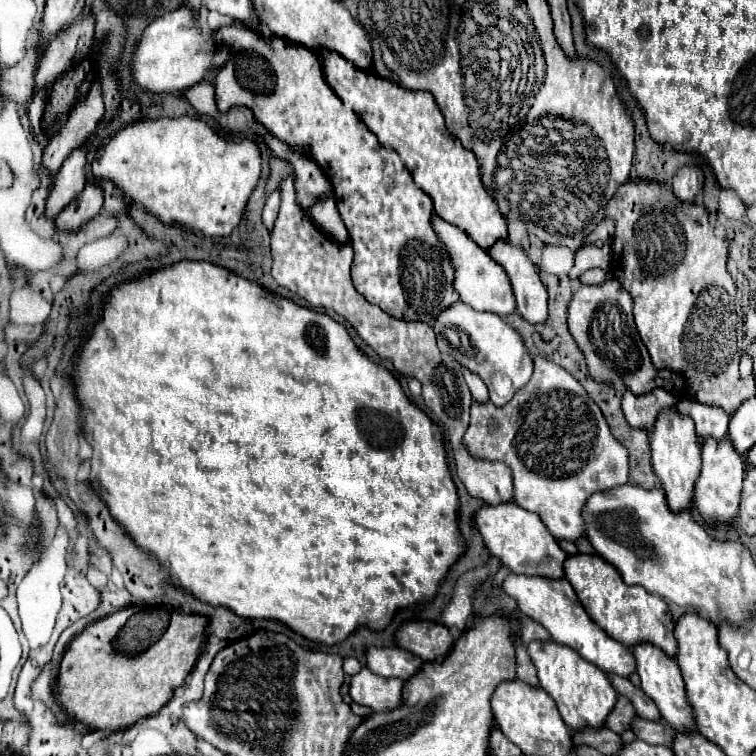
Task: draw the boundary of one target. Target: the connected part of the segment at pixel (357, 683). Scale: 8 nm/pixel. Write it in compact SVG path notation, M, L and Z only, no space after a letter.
M363 668L351 678L351 698L357 704L369 706L373 712L393 710L393 706L401 704L401 690L403 680L399 678L385 678L373 674L369 668Z

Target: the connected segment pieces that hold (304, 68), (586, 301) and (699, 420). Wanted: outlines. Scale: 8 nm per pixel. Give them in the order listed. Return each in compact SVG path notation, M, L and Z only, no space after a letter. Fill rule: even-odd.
M241 22L221 26L213 36L219 48L229 50L229 58L215 72L213 82L219 112L227 112L231 106L245 106L255 114L257 122L263 124L267 132L277 136L287 146L299 148L305 156L315 160L333 184L339 214L353 240L355 260L351 274L355 288L371 304L381 306L381 310L393 314L395 318L433 324L437 314L459 298L453 290L453 268L449 266L449 258L445 258L445 250L441 250L441 242L437 242L437 234L433 234L431 228L431 198L415 186L397 154L381 146L377 136L357 118L357 114L343 106L337 94L325 82L319 60L309 48L273 34L265 36Z
M609 276L599 286L581 286L569 304L569 332L577 340L579 350L587 360L589 374L605 386L621 384L633 394L645 394L653 388L665 388L675 396L683 390L683 378L669 370L657 370L651 364L647 348L639 338L633 322L633 296L621 288L621 284Z
M681 400L677 404L677 410L681 416L691 418L695 422L699 440L705 440L705 438L723 440L727 436L729 414L723 412L721 408L705 406L705 404L699 404L697 400Z

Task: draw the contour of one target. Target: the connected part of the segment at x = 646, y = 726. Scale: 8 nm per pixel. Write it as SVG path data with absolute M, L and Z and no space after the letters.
M639 718L631 724L631 730L635 732L637 738L649 742L649 744L663 744L669 746L669 736L665 734L665 726L661 726L661 722L647 722L645 718Z

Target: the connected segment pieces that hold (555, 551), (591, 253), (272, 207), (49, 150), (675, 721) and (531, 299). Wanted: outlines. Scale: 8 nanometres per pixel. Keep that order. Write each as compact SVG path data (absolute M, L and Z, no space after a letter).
M501 502L497 506L483 504L473 514L473 524L481 534L489 554L499 558L501 566L507 566L511 572L551 578L563 576L563 562L567 554L559 548L557 540L549 534L549 530L545 530L545 524L537 514L517 506L515 502Z
M603 244L603 248L597 246L583 246L575 254L575 266L569 272L571 280L579 280L579 276L589 268L611 268L611 248L609 244Z
M275 190L267 198L267 204L263 208L263 226L267 228L267 232L273 232L273 226L275 226L275 220L277 220L277 212L279 212L279 190Z
M93 84L85 102L77 104L71 110L71 116L59 126L59 130L51 136L45 152L43 152L43 166L57 176L63 162L69 158L75 148L85 142L85 136L97 128L99 118L103 118L103 98L99 92L99 84Z
M639 642L639 646L633 646L631 652L635 656L637 674L641 676L641 688L649 698L653 698L653 702L657 704L665 722L669 722L671 726L681 726L681 730L685 730L685 728L695 730L695 722L691 716L691 708L687 706L689 702L685 698L685 684L683 684L677 660L669 658L661 648L657 648L651 642Z
M497 240L487 248L487 254L505 268L517 298L517 312L531 324L543 322L547 318L547 290L529 254L511 240Z

